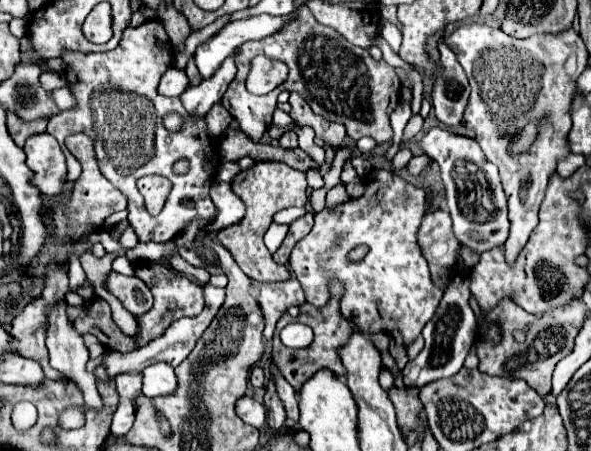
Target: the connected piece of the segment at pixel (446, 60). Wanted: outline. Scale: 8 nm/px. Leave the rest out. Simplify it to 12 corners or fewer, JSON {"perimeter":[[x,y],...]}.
{"perimeter":[[439,43],[431,101],[437,119],[463,123],[471,87],[455,53]]}

